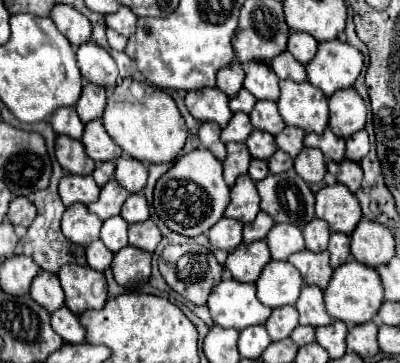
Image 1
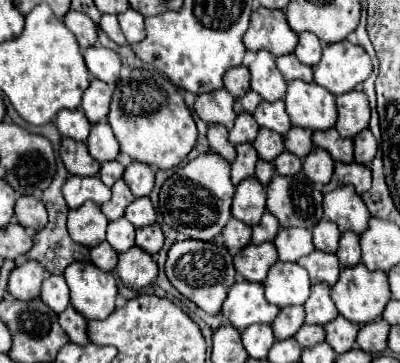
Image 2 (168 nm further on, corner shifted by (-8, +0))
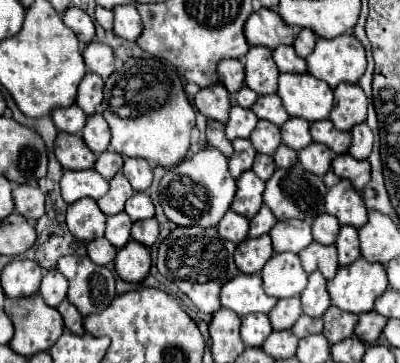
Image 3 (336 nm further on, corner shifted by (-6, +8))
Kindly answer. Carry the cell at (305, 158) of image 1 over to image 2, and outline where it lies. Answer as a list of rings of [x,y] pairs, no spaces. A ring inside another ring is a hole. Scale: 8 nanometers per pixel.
[[[314,148],[302,162],[302,170],[304,174],[316,182],[316,184],[328,184],[330,176],[334,172],[334,160],[332,156],[322,150],[322,148]]]

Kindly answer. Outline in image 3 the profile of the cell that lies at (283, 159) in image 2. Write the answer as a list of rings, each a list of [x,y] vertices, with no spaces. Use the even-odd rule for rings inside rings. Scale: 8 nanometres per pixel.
[[[280,144],[276,154],[274,154],[274,162],[276,162],[278,168],[290,168],[290,166],[294,166],[298,162],[298,154],[292,148]]]

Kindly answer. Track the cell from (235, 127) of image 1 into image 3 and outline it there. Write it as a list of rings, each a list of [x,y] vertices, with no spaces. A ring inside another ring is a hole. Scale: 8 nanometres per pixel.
[[[230,108],[230,120],[226,124],[226,138],[236,140],[236,138],[248,138],[252,130],[256,128],[256,114],[246,108]]]

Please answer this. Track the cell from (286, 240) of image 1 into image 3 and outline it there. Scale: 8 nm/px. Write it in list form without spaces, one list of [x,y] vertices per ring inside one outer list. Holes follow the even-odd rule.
[[[304,220],[276,222],[274,228],[270,230],[270,238],[274,252],[294,252],[294,254],[304,250],[314,240],[310,224]]]

